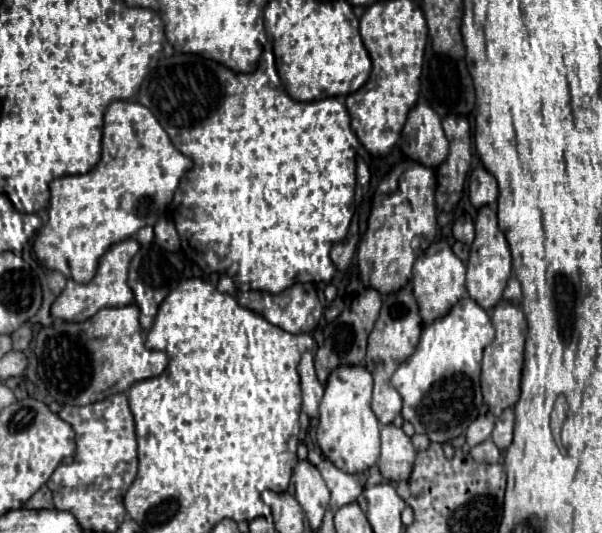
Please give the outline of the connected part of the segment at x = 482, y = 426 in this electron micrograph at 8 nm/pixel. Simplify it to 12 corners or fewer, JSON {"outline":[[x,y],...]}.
{"outline":[[492,413],[480,415],[466,429],[470,447],[486,441],[494,429]]}

